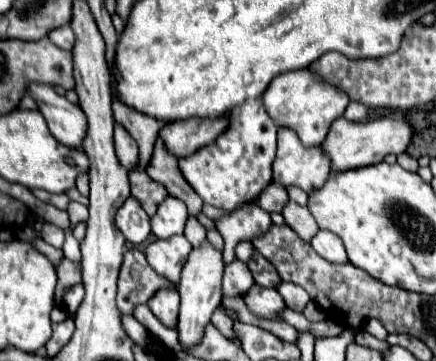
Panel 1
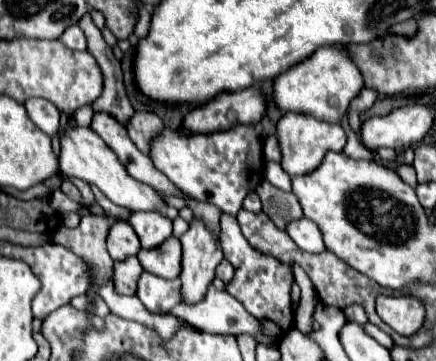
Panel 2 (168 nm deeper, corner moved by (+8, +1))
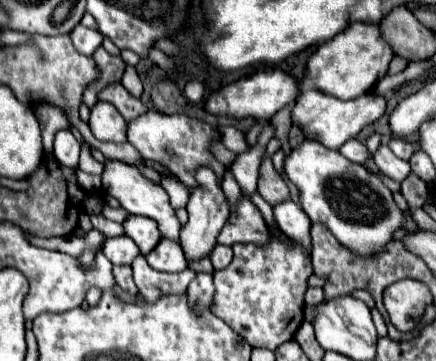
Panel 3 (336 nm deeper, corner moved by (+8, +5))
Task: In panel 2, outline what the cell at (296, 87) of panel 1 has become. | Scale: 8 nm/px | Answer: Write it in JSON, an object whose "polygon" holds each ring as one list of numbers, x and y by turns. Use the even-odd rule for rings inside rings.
{"polygon":[[342,44,318,48,308,60,294,64,284,76,278,76,274,82,274,100,284,112,304,112,312,114,318,120,338,122,346,112,350,102,364,88,364,80,354,60,348,56]]}

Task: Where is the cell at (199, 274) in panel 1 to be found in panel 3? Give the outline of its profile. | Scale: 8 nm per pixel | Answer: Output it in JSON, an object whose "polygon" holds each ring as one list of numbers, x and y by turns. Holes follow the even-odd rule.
{"polygon":[[200,168,200,172,196,172,196,180,200,180,200,188,194,188,190,194,190,202,186,206,188,222,180,230,180,246,190,262,196,262,196,260,210,256,210,252,216,246,216,238,230,216,226,196,224,196,222,188,216,188,216,176,212,176,212,170]]}

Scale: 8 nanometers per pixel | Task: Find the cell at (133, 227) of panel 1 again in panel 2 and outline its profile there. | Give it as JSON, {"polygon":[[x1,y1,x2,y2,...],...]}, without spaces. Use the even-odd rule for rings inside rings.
{"polygon":[[116,222,108,232,108,254,112,260,126,260,140,252,140,240,136,240,136,232,128,226,128,222]]}

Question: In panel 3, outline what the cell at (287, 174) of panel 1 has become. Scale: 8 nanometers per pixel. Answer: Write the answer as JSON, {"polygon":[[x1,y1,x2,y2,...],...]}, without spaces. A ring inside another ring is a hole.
{"polygon":[[308,88,300,94,292,108,292,124,300,126,304,136,314,136,320,144,326,148,338,150,346,140,354,138,366,124,378,120,384,114,386,100,384,98,372,98,370,94,364,94,356,100,336,100,332,96,324,96,322,92,316,92,314,88]]}

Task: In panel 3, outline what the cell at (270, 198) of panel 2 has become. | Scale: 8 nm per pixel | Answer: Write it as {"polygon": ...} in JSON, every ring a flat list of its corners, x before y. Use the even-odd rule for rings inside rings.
{"polygon":[[264,160,260,164,260,178,258,178,258,194,270,204,276,206,280,202,290,200,290,192,282,176,274,170,270,160]]}

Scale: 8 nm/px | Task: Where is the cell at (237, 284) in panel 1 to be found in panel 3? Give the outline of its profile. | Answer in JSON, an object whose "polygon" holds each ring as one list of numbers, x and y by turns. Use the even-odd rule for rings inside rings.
{"polygon":[[218,244,218,246,212,250,210,260,212,260,212,264,214,264,216,270,226,268,226,266,230,264,230,260,232,260,232,248,230,248,230,246,224,246,224,244]]}

